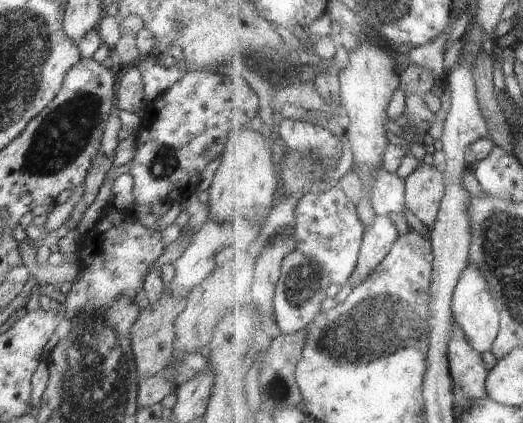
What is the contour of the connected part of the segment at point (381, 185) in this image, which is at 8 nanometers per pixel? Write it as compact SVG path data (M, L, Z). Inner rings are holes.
M384 168L376 171L373 190L374 206L379 215L406 214L406 180Z

